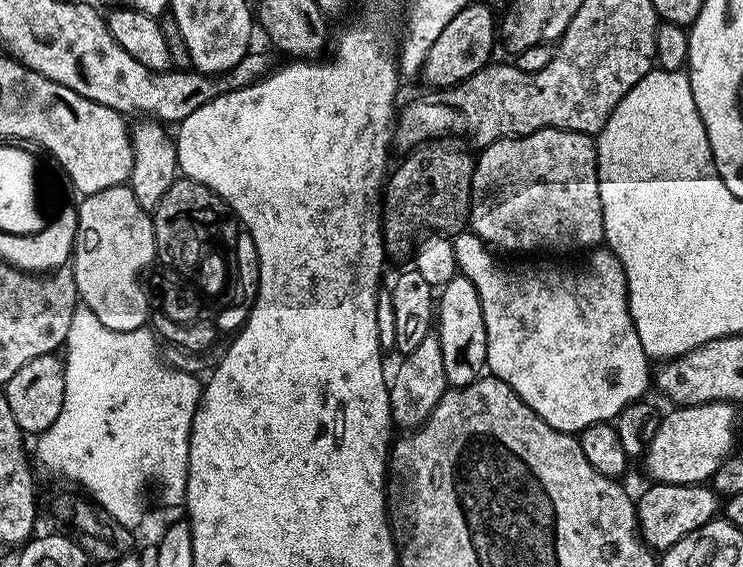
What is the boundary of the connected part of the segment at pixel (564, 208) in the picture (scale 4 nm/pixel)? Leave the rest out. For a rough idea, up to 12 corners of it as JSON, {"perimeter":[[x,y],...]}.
{"perimeter":[[596,141],[479,149],[468,223],[504,252],[605,243]]}

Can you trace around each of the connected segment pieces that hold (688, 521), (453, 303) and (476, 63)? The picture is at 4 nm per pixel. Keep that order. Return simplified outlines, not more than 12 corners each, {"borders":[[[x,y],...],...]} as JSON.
{"borders":[[[707,483],[658,484],[638,496],[638,535],[667,550],[717,519]],[[457,274],[439,289],[434,328],[451,387],[488,368],[478,290]],[[466,6],[430,46],[429,89],[461,84],[489,67],[498,20]]]}

